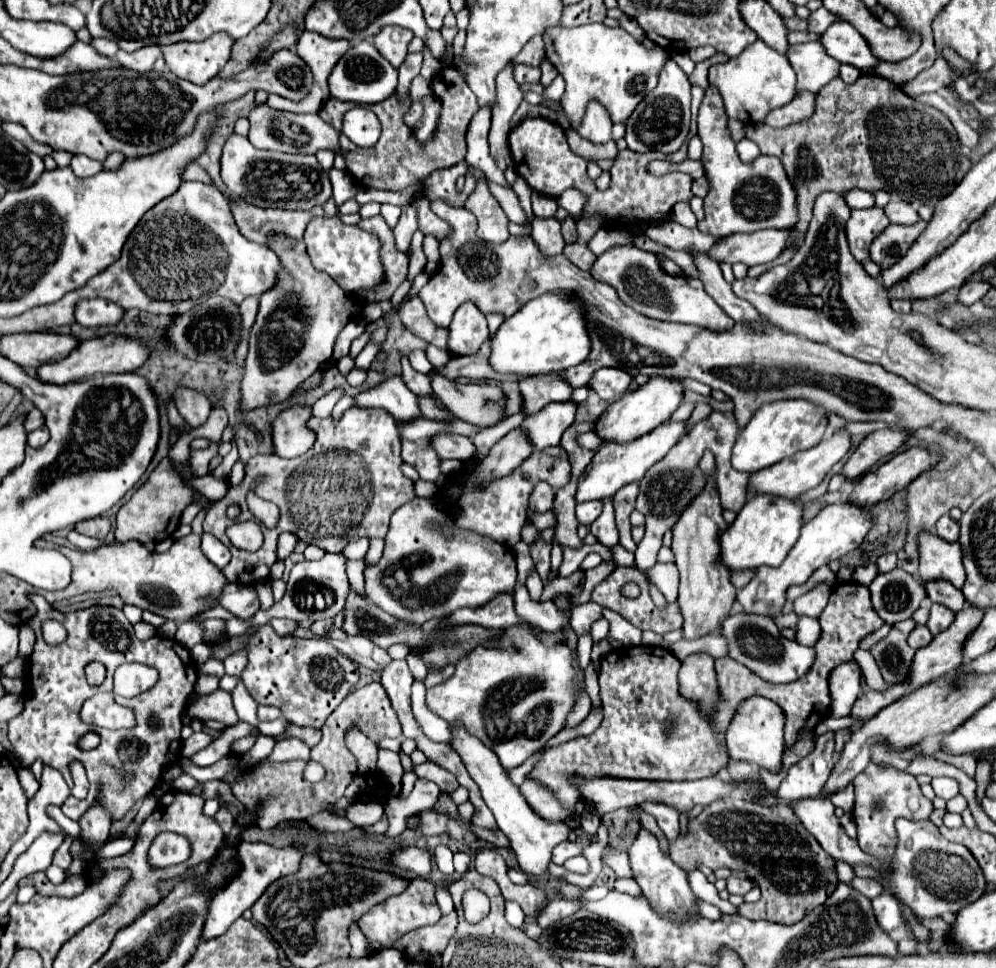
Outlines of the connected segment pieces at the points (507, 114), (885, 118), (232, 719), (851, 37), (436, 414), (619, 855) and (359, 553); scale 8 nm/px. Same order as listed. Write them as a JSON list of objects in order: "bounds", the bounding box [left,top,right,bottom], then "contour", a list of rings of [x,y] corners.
[{"bounds":[489,62,523,165],"contour":[[[513,62],[497,74],[497,110],[493,110],[493,122],[491,122],[491,132],[489,132],[489,142],[491,142],[491,154],[493,156],[503,156],[507,158],[507,164],[515,165],[514,160],[506,147],[509,120],[515,114],[523,100],[523,94],[519,90],[519,84],[513,80]]]},{"bounds":[747,74,971,278],"contour":[[[863,74],[853,84],[845,84],[845,82],[841,82],[841,78],[835,78],[819,90],[819,94],[815,98],[815,112],[811,118],[801,120],[791,126],[785,126],[785,128],[779,128],[779,130],[769,128],[765,124],[749,126],[747,138],[753,140],[761,148],[761,154],[777,156],[783,162],[785,172],[787,172],[789,180],[793,182],[793,186],[797,190],[797,200],[799,200],[799,204],[797,204],[799,206],[799,222],[793,228],[793,238],[797,238],[797,242],[793,242],[795,248],[785,250],[775,262],[751,266],[749,268],[751,278],[757,278],[765,270],[791,260],[791,256],[803,242],[805,230],[811,220],[811,208],[813,208],[813,202],[819,192],[823,192],[823,190],[845,192],[845,190],[853,190],[853,188],[861,188],[861,190],[869,190],[869,192],[885,190],[885,192],[895,192],[901,200],[911,202],[911,204],[915,204],[915,208],[919,208],[921,204],[933,204],[933,200],[937,202],[937,200],[945,198],[971,168],[969,158],[961,154],[957,132],[955,132],[953,124],[949,122],[949,118],[943,118],[943,114],[933,112],[929,106],[925,106],[921,102],[915,102],[897,84],[893,84],[881,76],[875,76],[875,74]]]},{"bounds":[187,688,239,726],"contour":[[[220,688],[206,696],[198,695],[197,699],[187,708],[187,714],[189,717],[201,718],[201,720],[221,720],[221,722],[225,722],[227,726],[233,726],[239,719],[236,711],[234,711],[233,700],[232,705],[226,705],[226,700],[230,702],[230,698],[226,699],[226,697],[232,698],[231,693],[221,690]]]},{"bounds":[819,22,879,70],"contour":[[[847,22],[831,24],[819,38],[825,52],[841,64],[851,64],[859,70],[873,68],[879,60],[871,54],[865,38]]]},{"bounds":[419,396,451,420],"contour":[[[421,396],[419,406],[421,406],[421,412],[423,412],[423,418],[431,418],[431,420],[451,418],[451,414],[441,406],[439,398],[435,398],[435,396]]]},{"bounds":[603,848,633,878],"contour":[[[607,848],[605,854],[603,854],[603,860],[607,860],[607,864],[615,870],[615,874],[617,874],[619,878],[633,878],[633,870],[631,870],[631,866],[629,866],[629,858],[627,858],[625,852]]]},{"bounds":[341,538,369,560],"contour":[[[361,538],[361,540],[357,540],[357,542],[349,542],[341,552],[345,554],[345,558],[363,560],[365,554],[367,554],[367,548],[369,548],[369,540],[367,540],[367,538]]]}]

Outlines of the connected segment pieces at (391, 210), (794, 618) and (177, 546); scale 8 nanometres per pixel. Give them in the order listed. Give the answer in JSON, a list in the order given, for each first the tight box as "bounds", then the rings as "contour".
[{"bounds":[381,204,401,229],"contour":[[[384,204],[381,205],[381,211],[384,211],[384,215],[386,215],[386,223],[393,229],[401,216],[401,207]]]},{"bounds":[774,612,798,628],"contour":[[[794,612],[781,613],[774,618],[774,622],[778,628],[793,628],[798,622],[798,616]]]},{"bounds":[39,534,225,620],"contour":[[[189,534],[173,542],[167,552],[153,552],[141,542],[123,542],[123,544],[101,544],[95,550],[73,550],[65,546],[57,546],[53,542],[45,542],[45,548],[55,548],[65,554],[73,564],[73,582],[65,590],[59,592],[39,592],[47,600],[67,600],[85,592],[117,592],[125,604],[133,604],[141,610],[149,610],[157,616],[165,616],[167,620],[191,620],[205,608],[213,606],[211,598],[221,594],[221,586],[225,586],[225,576],[221,570],[205,556],[201,556],[199,548],[201,536]]]}]

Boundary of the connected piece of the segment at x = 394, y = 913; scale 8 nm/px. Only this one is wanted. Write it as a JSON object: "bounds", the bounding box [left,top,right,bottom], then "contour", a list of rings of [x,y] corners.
{"bounds":[361,878,441,946],"contour":[[[415,878],[405,892],[387,898],[385,902],[373,906],[361,920],[361,926],[365,926],[365,936],[369,940],[381,940],[383,946],[393,946],[401,936],[405,936],[409,930],[417,930],[427,924],[435,924],[441,918],[441,910],[435,900],[435,886],[423,878]]]}

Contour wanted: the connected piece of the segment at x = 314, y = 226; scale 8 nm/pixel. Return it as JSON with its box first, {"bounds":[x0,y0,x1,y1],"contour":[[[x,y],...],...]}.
{"bounds":[305,216,385,294],"contour":[[[337,216],[313,218],[305,230],[305,244],[313,266],[327,272],[343,290],[351,294],[361,290],[377,290],[385,282],[385,270],[379,258],[381,242],[375,234],[361,230],[359,226],[345,226]]]}

